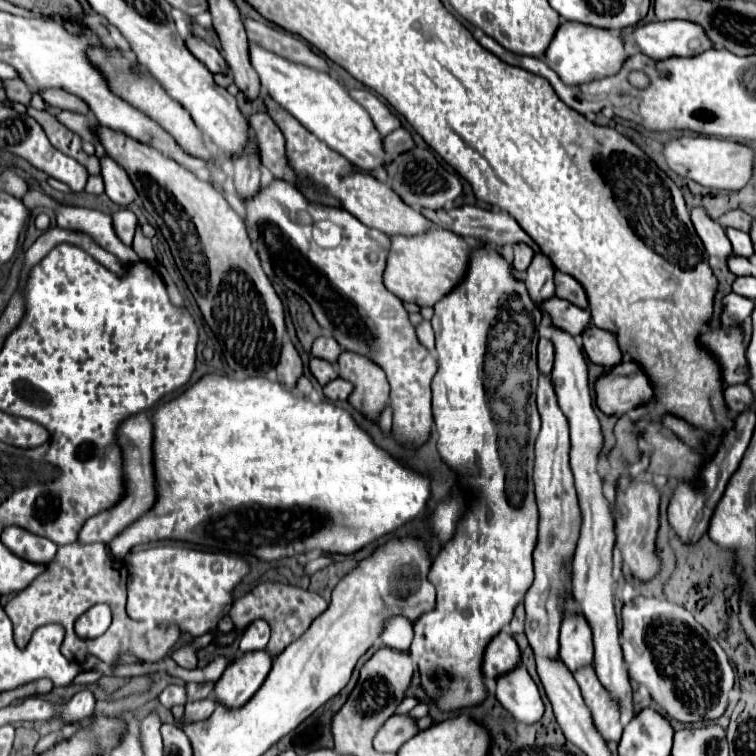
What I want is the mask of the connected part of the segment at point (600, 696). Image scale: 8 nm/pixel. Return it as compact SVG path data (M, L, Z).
M592 664L588 668L578 668L574 672L574 678L582 690L582 698L586 706L592 710L592 718L600 734L606 742L620 740L622 726L620 726L620 704L608 696L608 690L600 684Z

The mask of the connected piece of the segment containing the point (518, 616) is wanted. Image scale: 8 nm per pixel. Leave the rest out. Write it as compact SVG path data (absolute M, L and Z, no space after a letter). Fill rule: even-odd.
M518 604L516 606L516 612L514 612L514 618L510 622L510 628L512 628L512 634L520 634L524 630L524 606Z

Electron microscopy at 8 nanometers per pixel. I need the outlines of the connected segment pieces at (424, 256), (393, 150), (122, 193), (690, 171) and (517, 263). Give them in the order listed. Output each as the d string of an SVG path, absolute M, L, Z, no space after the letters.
M434 228L422 236L392 236L392 248L384 272L386 288L396 294L402 302L414 302L418 306L434 306L436 300L444 298L448 290L456 288L458 280L468 270L468 256L472 248L462 236L454 232Z
M398 128L384 138L384 148L386 148L386 156L392 160L400 156L400 152L408 152L410 148L414 148L412 134L406 128Z
M104 156L100 162L102 162L102 178L106 184L108 198L122 208L130 206L138 198L138 192L128 174L110 156Z
M682 136L676 140L670 140L664 146L664 156L668 166L684 178L690 178L702 186L718 188L718 190L740 190L748 184L752 176L752 160L754 152L752 148L724 140L724 138L710 138L710 136Z
M514 244L512 248L514 248L514 260L512 260L512 266L514 266L520 274L524 274L526 268L530 266L530 262L532 262L534 252L532 252L532 248L528 248L528 244Z

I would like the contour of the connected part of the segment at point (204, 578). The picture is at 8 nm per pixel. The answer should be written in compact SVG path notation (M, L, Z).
M160 544L126 556L128 566L128 616L132 620L178 624L190 636L210 632L232 608L232 590L248 574L242 558L225 552Z

